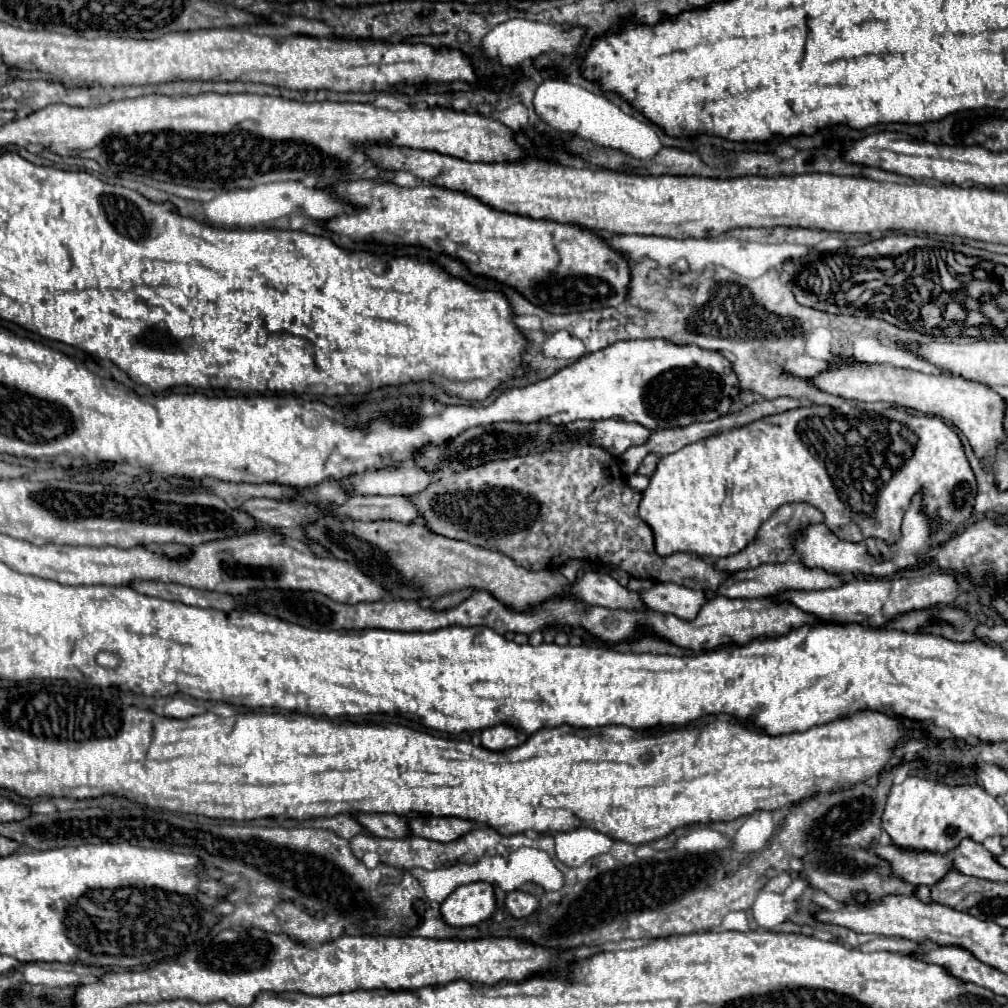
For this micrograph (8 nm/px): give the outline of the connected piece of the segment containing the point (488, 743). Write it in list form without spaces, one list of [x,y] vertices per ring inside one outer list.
[[[500,724],[494,728],[486,728],[482,732],[482,746],[492,752],[502,752],[506,748],[516,748],[518,744],[524,744],[526,738],[528,738],[526,734],[514,730],[506,724]]]

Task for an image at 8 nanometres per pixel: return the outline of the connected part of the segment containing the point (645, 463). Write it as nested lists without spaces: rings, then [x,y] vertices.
[[[648,454],[648,456],[642,460],[642,464],[640,464],[640,468],[638,468],[638,474],[652,476],[652,474],[656,472],[656,466],[658,466],[658,462],[660,462],[660,458],[658,458],[656,454]]]

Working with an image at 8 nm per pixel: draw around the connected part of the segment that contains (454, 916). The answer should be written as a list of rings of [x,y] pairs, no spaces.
[[[472,882],[458,886],[442,904],[442,918],[456,928],[476,926],[492,916],[496,908],[492,884]]]

